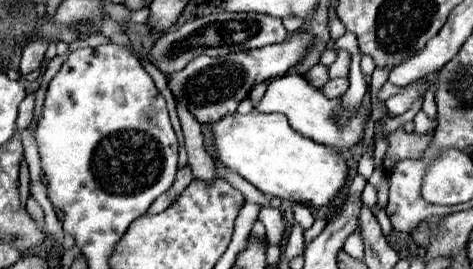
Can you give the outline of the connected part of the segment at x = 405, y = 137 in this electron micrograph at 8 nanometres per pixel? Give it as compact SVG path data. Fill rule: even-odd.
M402 128L392 132L388 136L390 148L382 160L384 168L390 168L396 160L404 160L404 158L418 158L420 154L424 154L424 150L430 146L432 136L416 136L414 132L404 132Z

